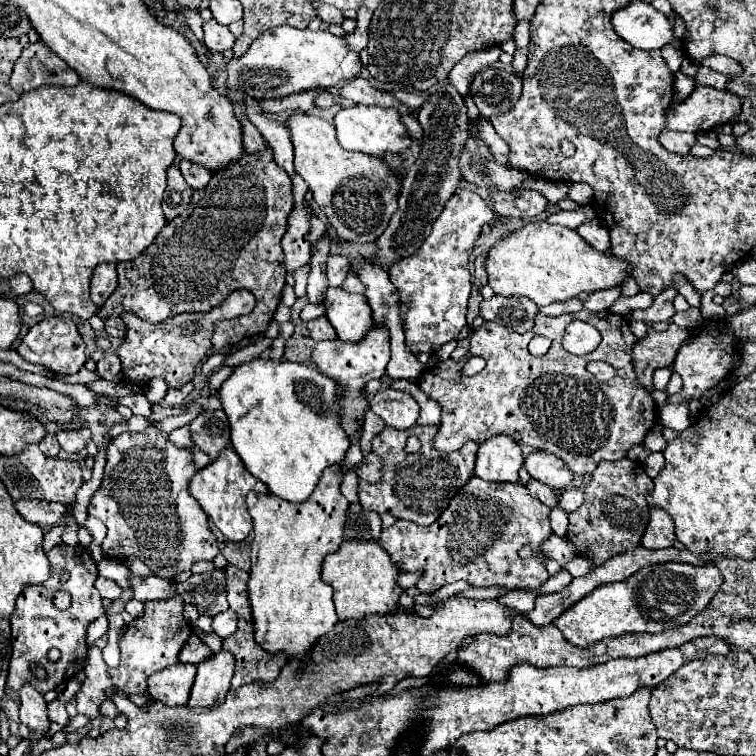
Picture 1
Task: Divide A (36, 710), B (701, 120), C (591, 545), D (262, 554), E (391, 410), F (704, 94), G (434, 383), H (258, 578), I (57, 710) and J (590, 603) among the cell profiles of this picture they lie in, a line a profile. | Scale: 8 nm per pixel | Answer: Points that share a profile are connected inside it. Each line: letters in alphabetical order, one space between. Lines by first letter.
A
B F
C
D H
E
G
I
J

